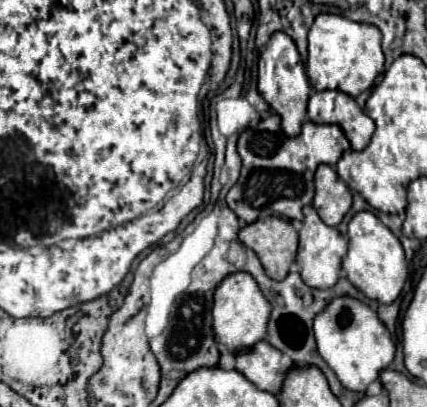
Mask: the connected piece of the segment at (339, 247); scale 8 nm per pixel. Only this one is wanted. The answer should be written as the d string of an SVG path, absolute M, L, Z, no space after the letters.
M305 206L303 208L305 220L303 220L303 228L299 232L299 250L297 250L297 264L301 268L301 278L303 282L307 282L307 286L315 286L315 288L331 288L335 286L335 282L339 280L341 274L341 260L347 254L347 240L341 236L341 232L333 226L327 226L317 210L313 206Z

